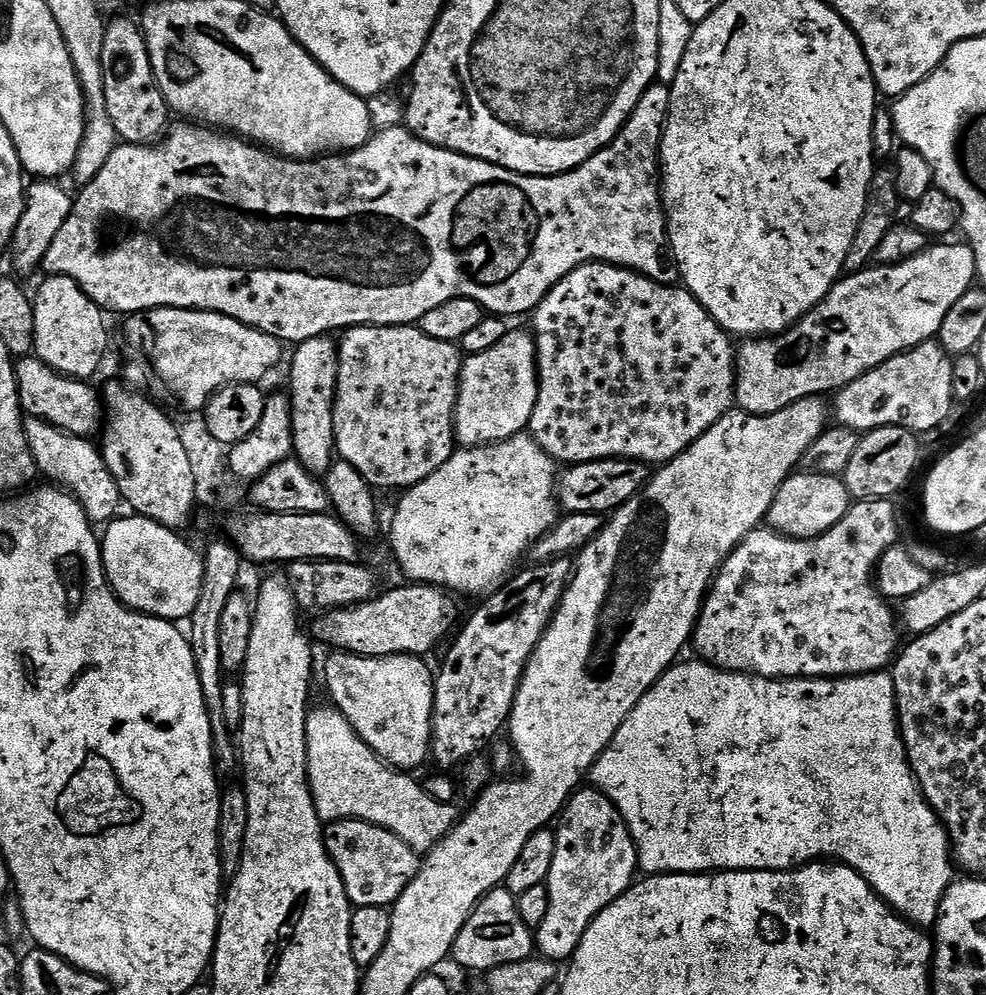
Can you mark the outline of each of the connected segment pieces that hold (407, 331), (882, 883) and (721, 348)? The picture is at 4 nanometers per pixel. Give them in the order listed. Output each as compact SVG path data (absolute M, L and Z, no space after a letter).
M363 324L339 337L340 369L334 402L334 438L339 459L350 462L373 489L407 490L452 456L456 443L456 399L462 352L456 344L430 338L418 326Z
M699 658L691 659L692 660L686 661L687 659L685 659L683 662L677 662L661 674L658 678L658 682L654 682L652 689L638 702L638 706L634 706L634 710L630 710L626 722L622 722L622 726L618 726L618 734L614 734L614 738L608 743L606 750L602 750L602 754L594 762L594 766L590 773L591 787L595 788L596 791L600 792L606 798L610 798L610 802L618 810L618 814L622 814L622 818L626 822L626 826L632 835L632 841L636 844L636 858L639 871L641 873L644 872L644 874L711 874L715 871L791 872L793 868L803 868L806 864L835 862L837 864L850 866L855 872L862 874L862 878L866 878L866 882L870 887L873 888L899 916L903 916L905 920L919 926L921 929L931 929L936 923L936 917L940 914L940 904L944 900L944 895L947 894L948 888L954 883L954 875L952 876L954 857L952 855L952 846L948 839L948 829L944 827L944 821L936 815L935 810L926 802L926 798L920 789L920 783L916 781L916 775L913 774L912 767L908 761L908 752L904 748L904 739L900 736L900 721L896 714L896 691L894 690L894 682L892 681L891 675L889 675L887 671L883 671L867 672L865 676L767 680L764 676L750 676L747 672L729 672L725 669L717 668L715 664L705 662Z
M593 262L583 264L574 269L570 274L566 274L566 278L562 278L562 282L558 282L546 294L546 298L531 313L532 325L530 331L536 338L536 369L538 370L538 378L540 379L540 389L538 390L538 402L534 406L534 414L530 418L527 431L538 442L538 446L542 446L542 450L546 450L546 454L550 454L553 460L564 466L574 464L585 464L586 462L594 462L595 460L639 460L649 466L660 466L665 462L672 460L676 456L680 456L689 448L698 438L702 438L702 434L706 434L706 430L710 430L710 426L714 426L714 422L718 422L726 415L727 412L733 411L734 401L736 398L736 354L737 349L732 348L734 343L733 337L720 327L719 322L698 303L692 293L683 286L673 286L671 284L659 284L654 282L650 277L644 276L641 272L634 272L631 268L619 268L616 264L602 264Z

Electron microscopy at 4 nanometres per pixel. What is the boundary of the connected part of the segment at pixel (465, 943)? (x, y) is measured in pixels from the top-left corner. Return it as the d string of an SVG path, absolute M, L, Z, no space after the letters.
M501 886L488 892L478 902L478 906L470 914L466 926L458 934L452 947L451 959L457 960L464 968L472 972L487 974L498 966L506 966L514 962L531 960L534 956L534 932L522 922L522 914L518 914L516 897Z

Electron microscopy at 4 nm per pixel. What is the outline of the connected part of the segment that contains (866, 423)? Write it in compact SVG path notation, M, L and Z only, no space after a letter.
M935 339L922 342L908 352L898 353L835 393L835 423L857 434L886 426L908 428L917 434L934 430L948 417L954 406L952 363L953 357Z

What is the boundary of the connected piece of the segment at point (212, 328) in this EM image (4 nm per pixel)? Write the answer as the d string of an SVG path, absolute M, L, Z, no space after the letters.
M151 308L149 312L133 312L125 320L128 321L124 324L124 336L129 346L144 351L157 378L188 412L199 413L210 397L227 384L260 384L263 376L270 375L272 367L280 360L281 341L257 328L248 328L226 314L199 312L193 308Z

